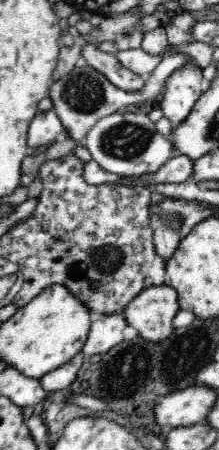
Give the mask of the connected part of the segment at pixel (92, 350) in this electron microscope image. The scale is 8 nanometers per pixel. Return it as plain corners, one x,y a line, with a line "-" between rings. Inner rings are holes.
122,311
98,315
98,319
92,321
88,339
81,352
85,356
106,353
124,341
129,330
129,323

